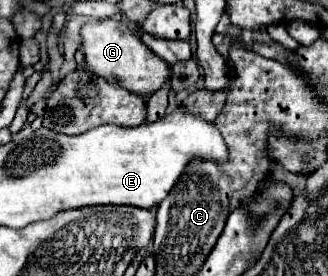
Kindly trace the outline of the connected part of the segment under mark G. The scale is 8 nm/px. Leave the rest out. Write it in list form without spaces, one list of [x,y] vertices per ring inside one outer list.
[[[96,21],[96,23],[86,23],[80,29],[82,37],[82,53],[86,59],[88,69],[106,79],[110,85],[118,85],[126,91],[138,93],[138,95],[152,95],[162,87],[162,83],[168,79],[168,65],[160,61],[130,27],[126,27],[122,21]]]

